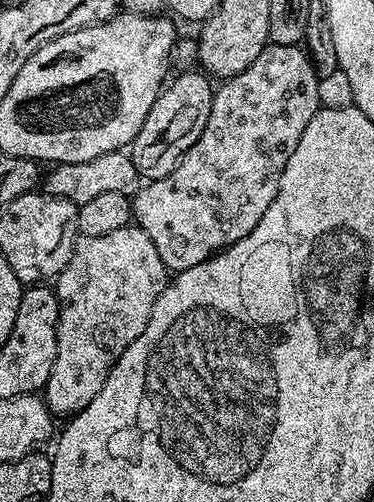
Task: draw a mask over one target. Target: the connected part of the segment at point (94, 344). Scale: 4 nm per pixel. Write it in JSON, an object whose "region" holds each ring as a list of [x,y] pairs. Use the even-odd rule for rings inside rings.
{"region":[[[133,222],[120,230],[112,230],[112,234],[82,236],[75,243],[68,266],[64,266],[64,270],[56,277],[58,353],[44,389],[46,407],[55,417],[75,416],[80,410],[84,410],[84,406],[88,406],[88,402],[92,402],[92,398],[96,398],[96,394],[100,394],[120,354],[124,354],[124,350],[128,350],[128,346],[136,342],[140,334],[144,334],[144,326],[152,314],[152,306],[156,306],[158,296],[166,289],[167,283],[168,269],[160,254],[156,254],[152,238],[148,238],[148,234],[144,234],[144,230]]]}

